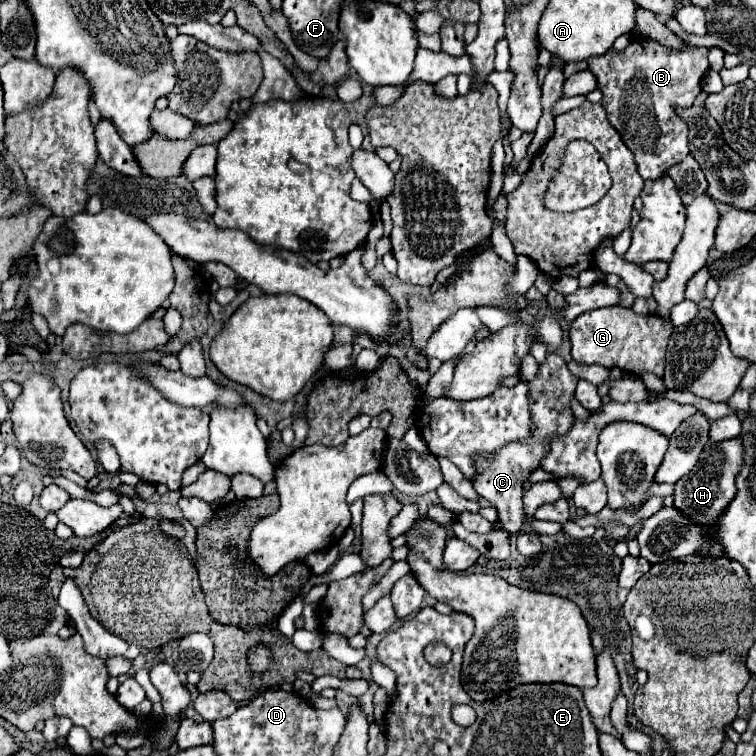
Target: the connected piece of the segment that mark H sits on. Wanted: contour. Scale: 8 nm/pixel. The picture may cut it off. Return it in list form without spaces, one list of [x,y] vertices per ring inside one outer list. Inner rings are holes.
[[[733,438],[733,440],[725,440],[725,442],[709,442],[707,448],[703,448],[695,468],[675,484],[673,506],[679,508],[679,512],[683,512],[683,516],[691,520],[691,524],[697,524],[705,530],[703,536],[705,536],[707,544],[695,552],[701,558],[725,556],[723,546],[717,540],[713,540],[713,530],[719,526],[719,518],[727,510],[727,504],[735,498],[735,492],[737,492],[735,476],[741,470],[741,466],[743,466],[741,438]]]

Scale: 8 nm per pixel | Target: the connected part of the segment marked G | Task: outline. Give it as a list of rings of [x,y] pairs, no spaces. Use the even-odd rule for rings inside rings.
[[[609,306],[581,314],[571,324],[571,356],[581,364],[601,364],[605,368],[619,368],[627,374],[653,372],[663,376],[665,350],[673,324],[657,314],[635,314],[633,308]]]

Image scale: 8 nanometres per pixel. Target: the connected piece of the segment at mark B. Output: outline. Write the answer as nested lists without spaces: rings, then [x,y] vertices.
[[[653,38],[631,42],[625,50],[611,48],[603,56],[589,58],[589,70],[597,78],[603,94],[603,108],[611,126],[621,134],[625,146],[633,152],[637,172],[643,180],[661,178],[665,172],[689,154],[687,124],[675,108],[689,108],[701,92],[701,80],[709,70],[707,48],[663,48]]]

